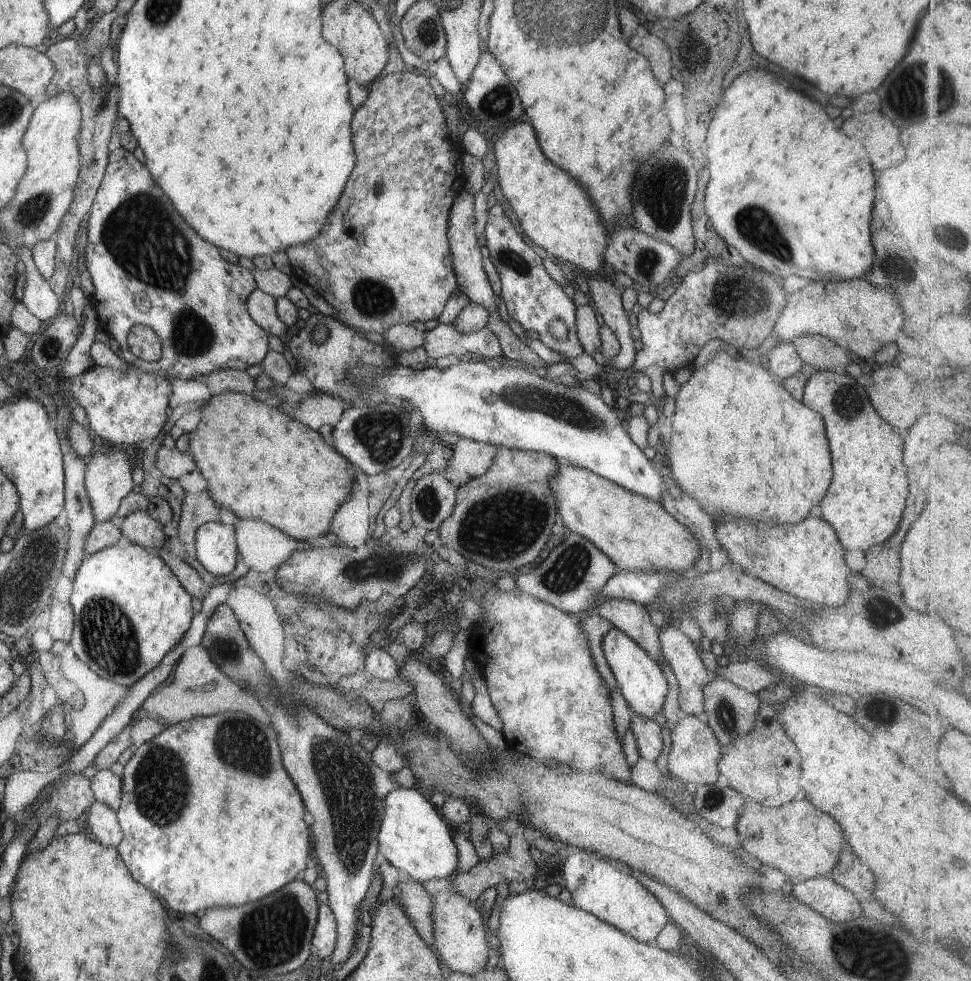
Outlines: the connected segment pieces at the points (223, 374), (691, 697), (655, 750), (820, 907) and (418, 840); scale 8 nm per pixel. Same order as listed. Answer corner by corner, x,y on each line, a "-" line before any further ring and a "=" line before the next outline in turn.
235,369
216,370
212,374
196,376
195,380
202,380
208,384
210,395
222,394
222,392
246,392
252,394
256,390
256,379
246,371
=
665,624
659,632
660,648
664,658
671,666
678,680
678,702
680,713
685,715
700,715
704,711
704,686
710,682
711,674
706,670
704,662
698,654
697,646
677,627
=
632,711
630,732
634,734
641,757
655,762
664,746
661,725
654,718
639,716
=
828,876
788,883
787,893
834,923
863,916
861,904
856,902
854,894
=
394,788
382,798
382,822
378,828
380,857
388,861
402,875
417,882
442,879
458,871
458,850
452,829
440,818
436,807
413,788

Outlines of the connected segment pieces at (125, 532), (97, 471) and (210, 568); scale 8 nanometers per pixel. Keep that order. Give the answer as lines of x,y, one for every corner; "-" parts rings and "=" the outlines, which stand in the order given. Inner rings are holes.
144,510
132,512
127,518
124,518
121,534
131,543
144,546
151,551
165,547
167,541
163,525
=
114,450
106,453
98,452
88,458
85,471
85,488
92,504
95,523
111,521
122,500
132,492
135,486
132,480
135,466
132,465
131,461
130,456
125,451
115,452
=
209,521
198,528
196,556
206,571
216,575
229,575
238,560
235,528
230,524

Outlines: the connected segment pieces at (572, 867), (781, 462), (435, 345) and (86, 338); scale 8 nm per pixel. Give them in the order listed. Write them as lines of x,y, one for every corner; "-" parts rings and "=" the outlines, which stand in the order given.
576,850
562,866
564,886
572,894
572,906
594,914
599,920
626,932
638,942
653,944
668,925
668,914
662,902
647,890
625,868
611,863
597,854
=
718,350
702,368
693,370
690,380
681,385
675,400
676,406
671,411
672,437
668,447
669,474
681,488
679,492
684,492
698,501
702,511
713,520
732,516
732,518
746,518
746,520
768,522
768,524
798,524
812,512
816,504
820,505
820,500
826,496
826,490
833,480
832,456
823,417
816,410
795,400
794,396
782,385
782,380
773,376
769,369
763,368
758,361
748,360
742,356
733,358
727,352
=
439,324
434,330
425,332
424,349
430,363
446,356
464,359
473,354
480,354
487,360
503,356
498,338
488,325
478,332
462,334
453,324
=
90,298
84,307
84,320
88,321
84,331
81,332
78,342
72,346
66,361
58,370
62,378
71,379
96,366
89,351
101,325
98,323
97,308

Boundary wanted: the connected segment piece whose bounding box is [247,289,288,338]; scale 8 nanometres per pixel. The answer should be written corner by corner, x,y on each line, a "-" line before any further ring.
255,289
247,299
250,317
268,334
280,338
286,334
288,327
284,325
276,314
276,299
259,289

